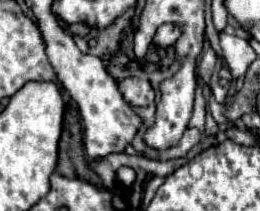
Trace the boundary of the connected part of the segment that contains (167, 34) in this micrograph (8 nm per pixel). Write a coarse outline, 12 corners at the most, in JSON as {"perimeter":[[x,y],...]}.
{"perimeter":[[163,24],[153,42],[169,48],[181,32],[175,24]]}

